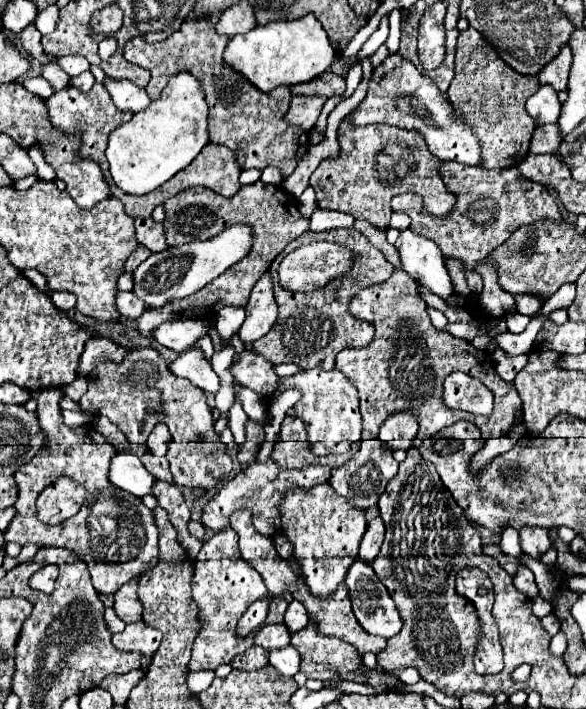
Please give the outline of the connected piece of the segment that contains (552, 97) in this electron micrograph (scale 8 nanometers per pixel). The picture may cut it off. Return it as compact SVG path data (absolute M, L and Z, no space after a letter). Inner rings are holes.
M541 86L529 100L527 100L527 112L531 118L535 118L539 124L555 122L561 114L561 102L557 98L557 92L553 88Z

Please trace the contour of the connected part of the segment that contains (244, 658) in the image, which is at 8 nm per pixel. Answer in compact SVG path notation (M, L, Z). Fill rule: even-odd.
M257 644L231 660L231 666L239 670L261 670L267 664L269 664L269 652L263 652L263 648L259 648Z

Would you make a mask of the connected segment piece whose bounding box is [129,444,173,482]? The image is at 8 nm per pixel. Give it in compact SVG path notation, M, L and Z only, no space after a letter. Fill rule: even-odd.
M129 444L129 452L135 452L135 456L139 456L139 460L143 462L143 466L157 478L157 480L165 480L165 482L173 482L173 476L169 472L169 462L165 458L157 458L151 452L147 452L147 446L135 446Z

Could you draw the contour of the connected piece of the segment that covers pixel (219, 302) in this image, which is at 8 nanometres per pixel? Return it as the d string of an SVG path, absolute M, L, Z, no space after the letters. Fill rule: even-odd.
M261 180L249 186L241 186L239 192L231 198L219 196L217 192L211 192L209 188L187 188L179 192L177 196L165 200L163 206L165 206L163 226L165 226L165 236L169 246L183 246L195 240L209 240L211 236L217 236L219 232L235 226L235 222L247 224L253 230L253 244L251 244L251 252L239 264L233 264L231 268L227 268L223 276L215 278L211 284L207 284L207 288L195 292L195 296L187 296L175 304L173 302L165 304L163 308L145 310L135 320L137 332L141 336L153 336L153 330L167 320L201 318L201 316L213 318L223 306L243 308L249 300L249 294L255 282L261 278L263 272L267 272L275 256L289 242L293 242L297 236L309 230L309 219L299 212L297 198L291 198L287 192L283 192L281 186L265 184Z

